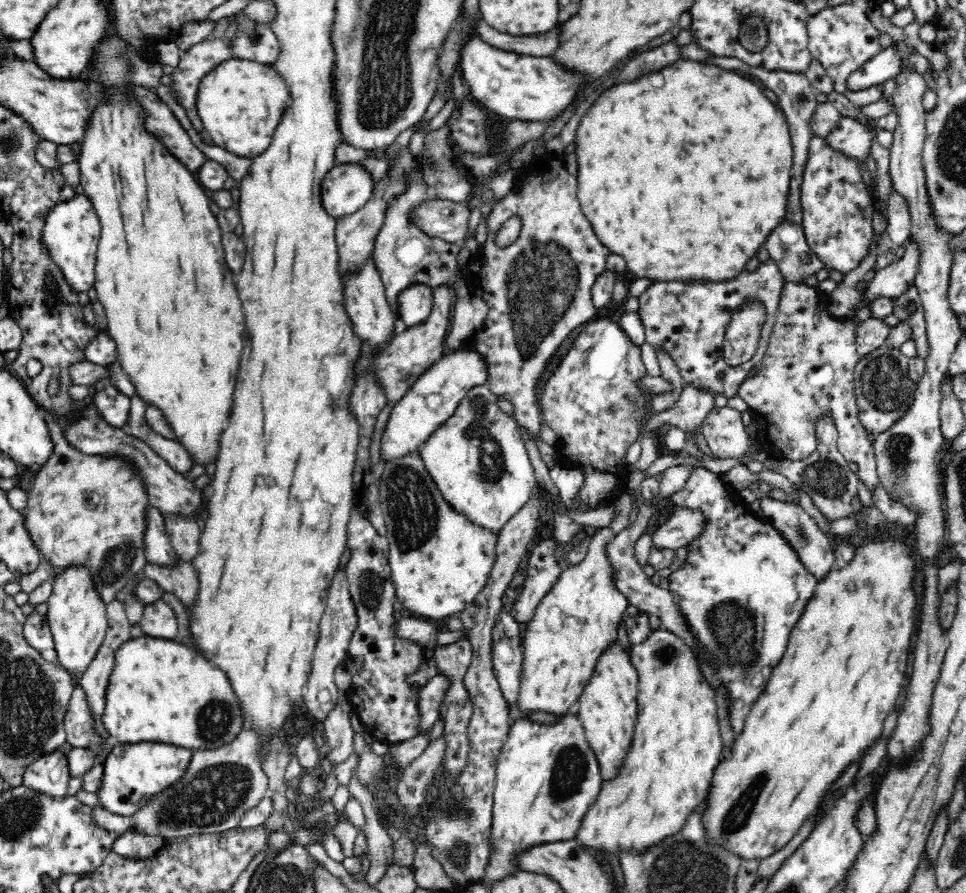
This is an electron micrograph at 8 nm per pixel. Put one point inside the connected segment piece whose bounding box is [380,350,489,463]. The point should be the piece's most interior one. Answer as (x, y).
(430, 402)

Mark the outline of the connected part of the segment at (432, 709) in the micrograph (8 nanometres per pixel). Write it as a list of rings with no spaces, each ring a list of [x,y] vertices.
[[[440,672],[429,678],[423,685],[419,700],[420,733],[426,729],[430,730],[434,723],[439,720],[440,708],[442,708],[442,702],[446,698],[450,686],[452,686],[450,675]]]

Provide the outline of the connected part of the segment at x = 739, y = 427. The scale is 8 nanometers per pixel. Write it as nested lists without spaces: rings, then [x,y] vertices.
[[[722,406],[722,408],[712,408],[704,418],[704,422],[701,424],[703,434],[716,458],[740,458],[752,445],[753,440],[746,434],[746,426],[744,426],[741,416],[740,410],[730,408],[730,406]]]

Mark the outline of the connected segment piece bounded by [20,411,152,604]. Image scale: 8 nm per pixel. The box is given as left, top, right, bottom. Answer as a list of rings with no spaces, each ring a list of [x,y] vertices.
[[[44,412],[44,421],[54,448],[48,460],[35,472],[31,489],[27,491],[26,511],[20,514],[26,517],[26,527],[34,539],[34,545],[38,545],[42,556],[50,557],[54,565],[54,574],[57,575],[70,563],[88,565],[95,576],[96,588],[107,604],[128,584],[130,578],[149,563],[145,553],[144,532],[148,528],[148,509],[152,507],[146,481],[140,475],[135,461],[128,459],[126,455],[88,454],[68,443],[64,437],[63,425],[51,412]]]

